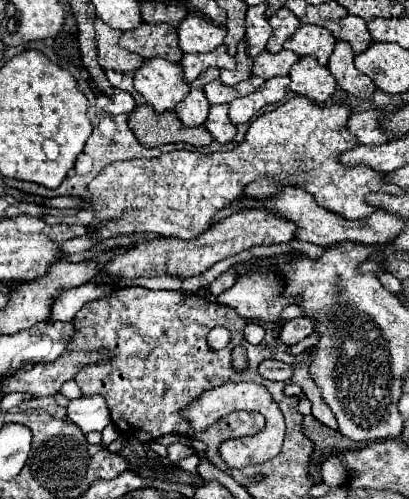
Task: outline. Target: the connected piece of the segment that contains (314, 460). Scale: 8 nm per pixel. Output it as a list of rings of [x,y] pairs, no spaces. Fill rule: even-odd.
[[[307,415],[303,419],[303,429],[305,429],[305,435],[315,443],[310,464],[316,467],[321,467],[323,457],[331,457],[331,455],[347,451],[347,449],[362,449],[372,443],[372,441],[363,441],[360,443],[347,439],[339,431],[329,429],[327,425],[321,425],[319,421],[315,421],[313,415]]]

